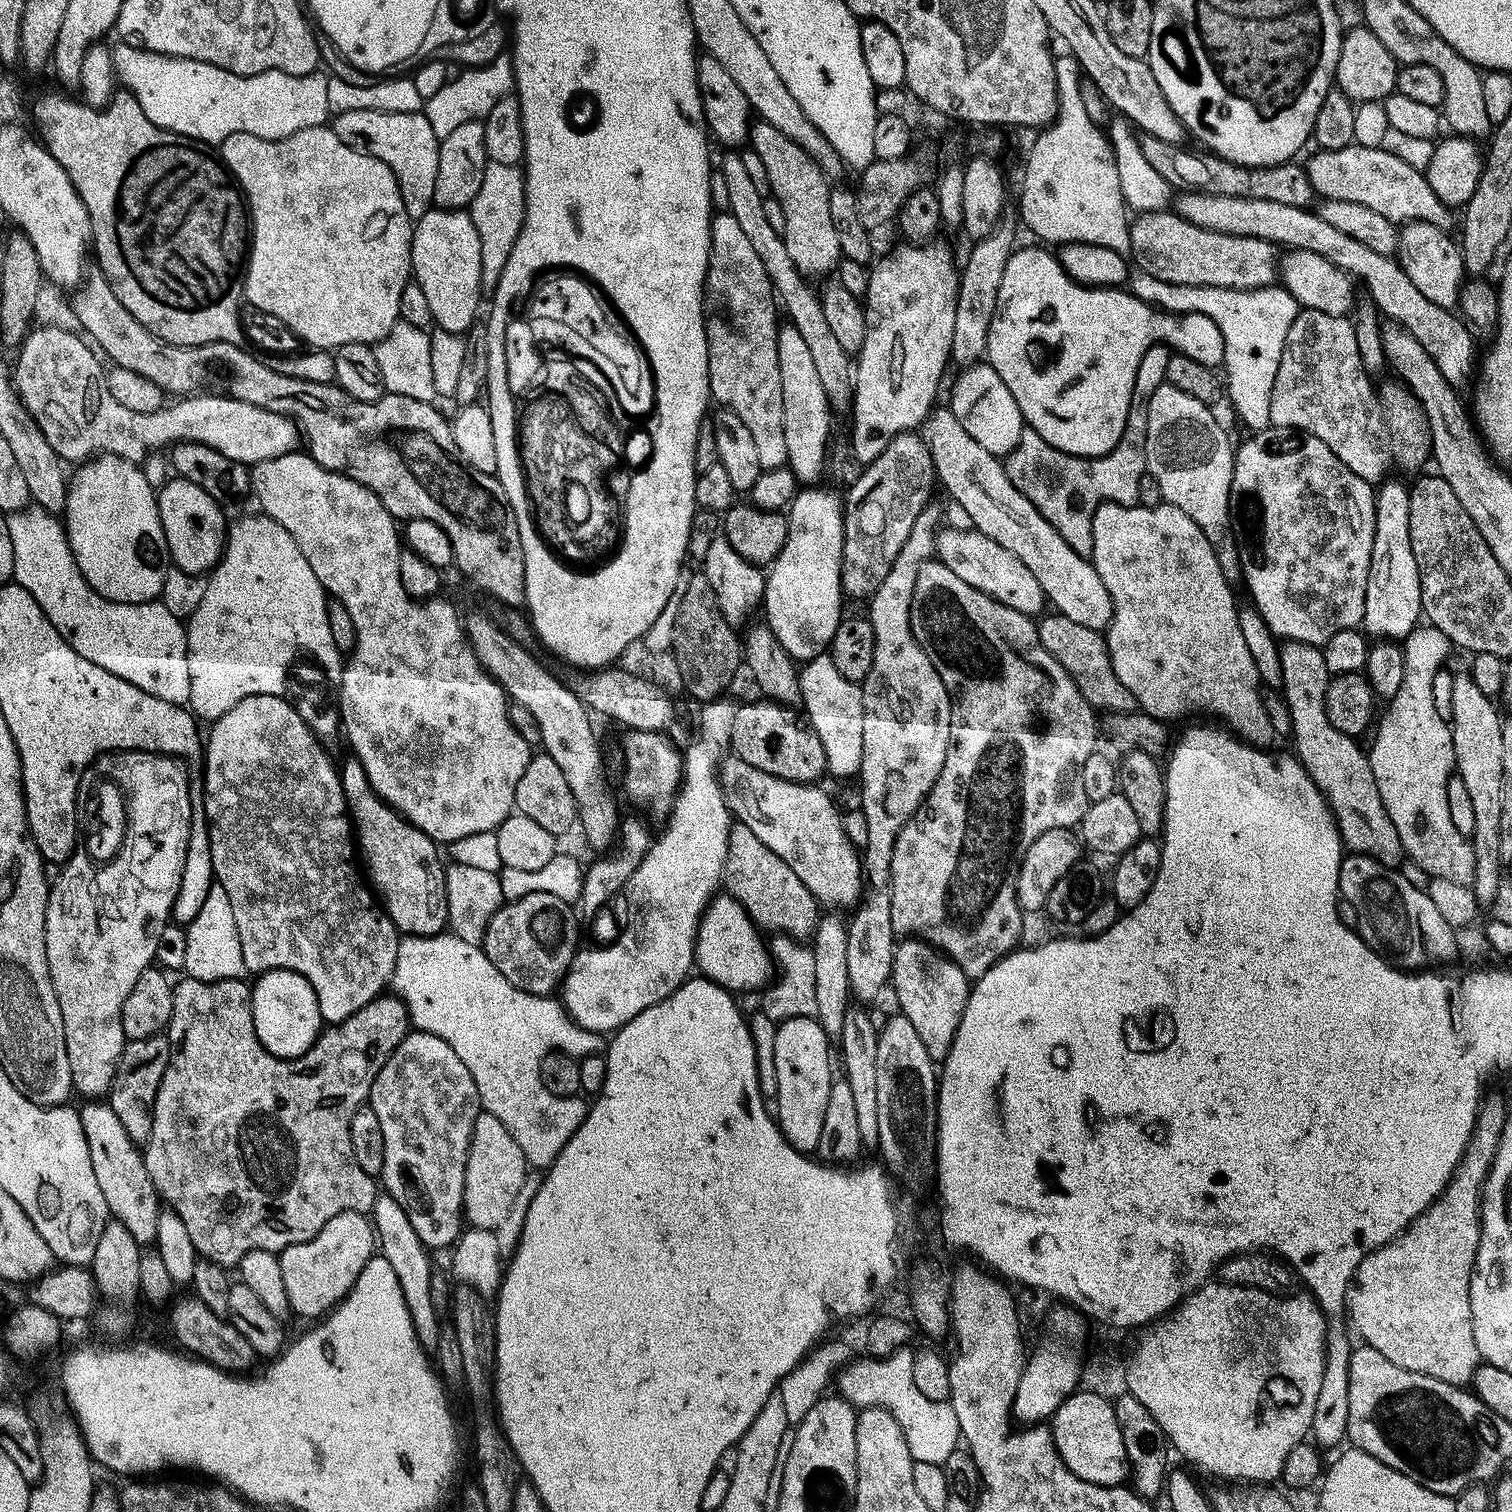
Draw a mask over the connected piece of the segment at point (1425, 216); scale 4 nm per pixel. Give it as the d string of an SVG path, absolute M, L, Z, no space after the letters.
M1354 142L1342 150L1313 153L1306 160L1306 169L1317 197L1362 204L1395 224L1420 220L1444 231L1451 229L1453 211L1431 189L1427 175L1384 148L1358 146Z

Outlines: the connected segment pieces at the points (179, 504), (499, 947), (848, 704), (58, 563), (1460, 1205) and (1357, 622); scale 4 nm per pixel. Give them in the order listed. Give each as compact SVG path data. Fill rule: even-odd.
M172 478L172 481L164 489L159 489L156 505L160 511L162 530L166 534L168 555L175 567L186 572L200 574L204 572L203 568L211 570L220 563L226 543L226 519L224 520L224 512L220 509L223 508L221 501L215 500L210 494L206 494L206 490L202 490L202 486L198 486L194 482Z
M545 892L526 894L505 903L488 923L482 945L486 958L490 958L518 990L526 990L535 996L555 993L581 943L580 932L576 929L576 912L572 908L575 907L563 896Z
M828 654L807 661L799 673L802 704L808 707L807 723L826 750L827 775L855 777L862 766L863 687L844 678Z
M25 506L8 516L8 525L10 542L14 542L12 580L30 590L64 641L75 652L82 654L82 658L90 658L94 666L102 666L102 670L110 670L110 674L126 678L126 682L146 690L146 694L154 694L154 698L162 698L162 702L187 705L190 698L190 662L188 634L182 620L172 614L159 599L147 600L141 604L123 604L99 596L78 570L63 523L46 510L37 506Z
M1490 1092L1483 1097L1470 1142L1454 1170L1452 1181L1444 1187L1444 1193L1437 1196L1433 1204L1407 1230L1384 1244L1377 1252L1370 1253L1356 1267L1354 1283L1346 1300L1351 1327L1354 1332L1356 1327L1355 1335L1360 1335L1367 1347L1390 1358L1394 1366L1402 1366L1406 1370L1414 1370L1418 1374L1426 1374L1457 1386L1467 1385L1467 1380L1469 1383L1475 1377L1476 1369L1482 1363L1478 1346L1474 1342L1470 1282L1476 1268L1480 1241L1480 1197L1484 1191L1484 1180L1492 1169L1504 1124L1510 1119L1503 1096L1498 1092Z
M1269 426L1251 433L1253 444L1244 440L1234 452L1234 470L1232 471L1231 491L1245 492L1248 496L1256 496L1260 503L1260 552L1264 557L1257 564L1248 564L1244 568L1244 580L1248 583L1251 603L1255 605L1258 614L1265 620L1266 626L1273 635L1281 641L1297 640L1303 644L1323 646L1338 630L1360 628L1363 621L1363 603L1366 602L1367 575L1370 572L1371 550L1374 547L1375 532L1375 502L1376 492L1373 485L1364 481L1355 472L1348 469L1330 446L1326 446L1321 438L1310 433L1296 431L1295 428L1278 428Z

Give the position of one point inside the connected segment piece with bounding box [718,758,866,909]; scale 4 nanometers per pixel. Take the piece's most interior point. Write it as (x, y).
(799, 822)

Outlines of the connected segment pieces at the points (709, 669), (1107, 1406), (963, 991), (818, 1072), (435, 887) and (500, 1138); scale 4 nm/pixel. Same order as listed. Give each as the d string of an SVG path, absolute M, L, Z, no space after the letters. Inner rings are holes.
M702 572L692 575L688 582L685 581L684 587L674 608L672 652L676 654L676 668L680 671L689 694L700 700L699 702L707 702L727 693L724 691L731 686L736 671L742 668L743 645L741 637L736 634L737 629L729 623L718 607L714 588Z
M1078 1390L1068 1396L1050 1418L1050 1427L1059 1456L1076 1477L1108 1487L1127 1483L1131 1477L1130 1463L1111 1401L1092 1391Z
M904 938L897 943L892 957L890 988L896 991L899 1015L910 1018L914 1030L918 1030L918 1038L922 1038L922 1046L926 1046L926 1054L930 1054L933 1062L942 1062L952 1049L966 1010L970 991L968 975L931 944L919 938Z
M790 1017L779 1022L774 1038L774 1070L776 1071L776 1094L774 1115L784 1137L802 1153L816 1152L818 1138L822 1138L822 1122L826 1118L826 1102L830 1102L830 1086L834 1079L832 1056L828 1053L830 1037L820 1024L819 1019L810 1017Z
M348 758L348 761L343 765L339 765L340 781L342 782L342 790L344 791L344 800L348 804L348 814L354 829L354 840L358 845L359 855L362 857L363 867L366 869L367 879L370 881L371 887L374 889L375 895L378 897L379 903L382 905L385 912L394 922L396 931L404 936L438 936L448 928L448 891L446 890L446 871L445 861L440 861L441 849L438 847L435 840L430 839L426 834L422 834L422 830L418 830L418 826L414 826L402 814L398 814L382 797L370 786L370 778L366 778L366 770L362 768L362 762L355 758Z
M481 1111L474 1122L474 1134L466 1158L466 1186L464 1187L464 1219L471 1227L497 1229L507 1218L510 1208L530 1171L530 1165L518 1142L498 1118Z

